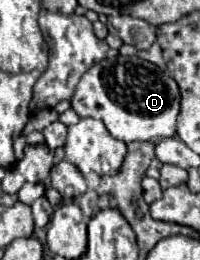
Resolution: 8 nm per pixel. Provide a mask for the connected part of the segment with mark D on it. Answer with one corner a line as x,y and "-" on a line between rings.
117,56
93,64
79,80
71,98
71,108
79,116
103,120
113,138
123,142
161,140
175,136
175,120
179,114
177,82
151,62
137,56

